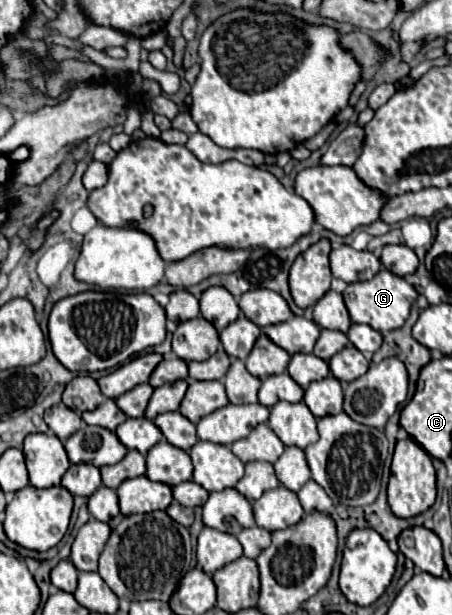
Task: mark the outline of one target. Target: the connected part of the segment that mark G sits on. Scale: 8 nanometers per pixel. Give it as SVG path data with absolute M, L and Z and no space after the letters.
M382 268L372 280L348 284L346 290L342 292L342 296L344 296L344 304L346 304L348 312L350 312L352 322L368 324L378 332L390 332L390 330L402 328L404 320L410 314L412 304L418 298L418 292L404 278L398 278L396 274L390 274L390 270Z

